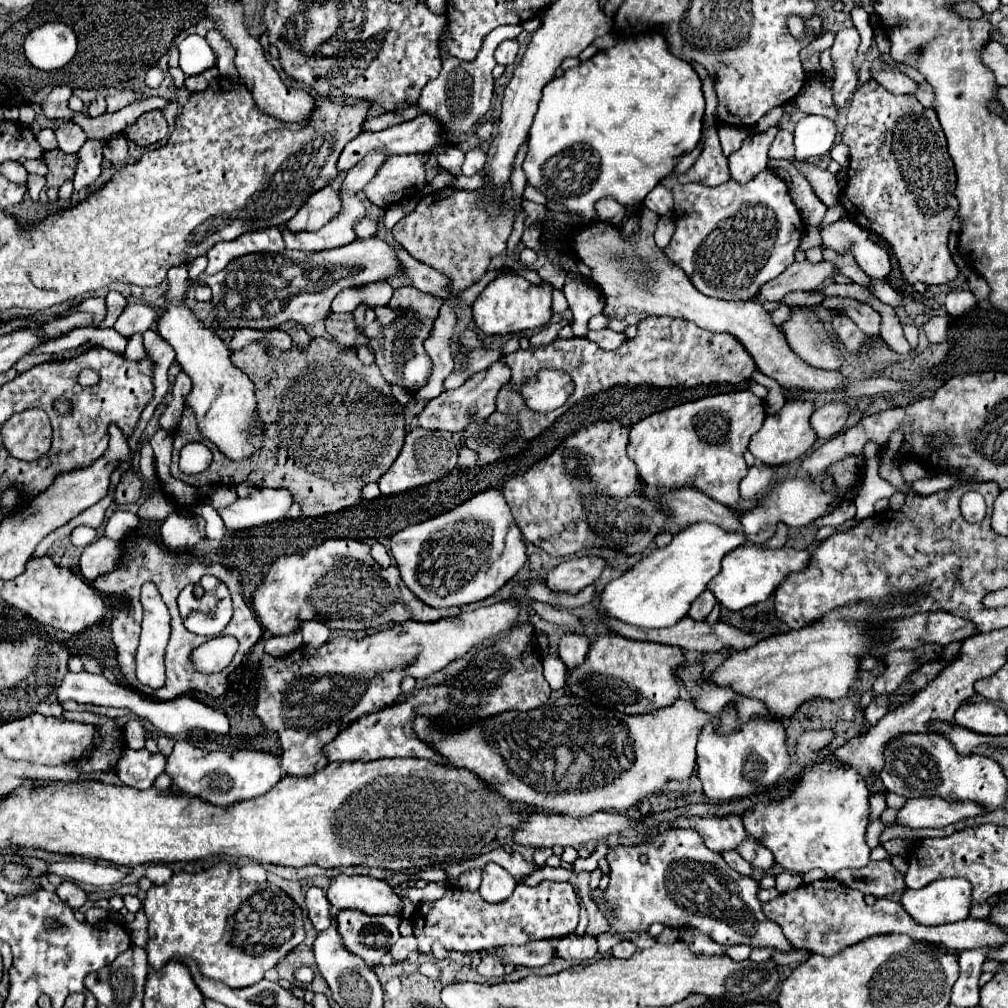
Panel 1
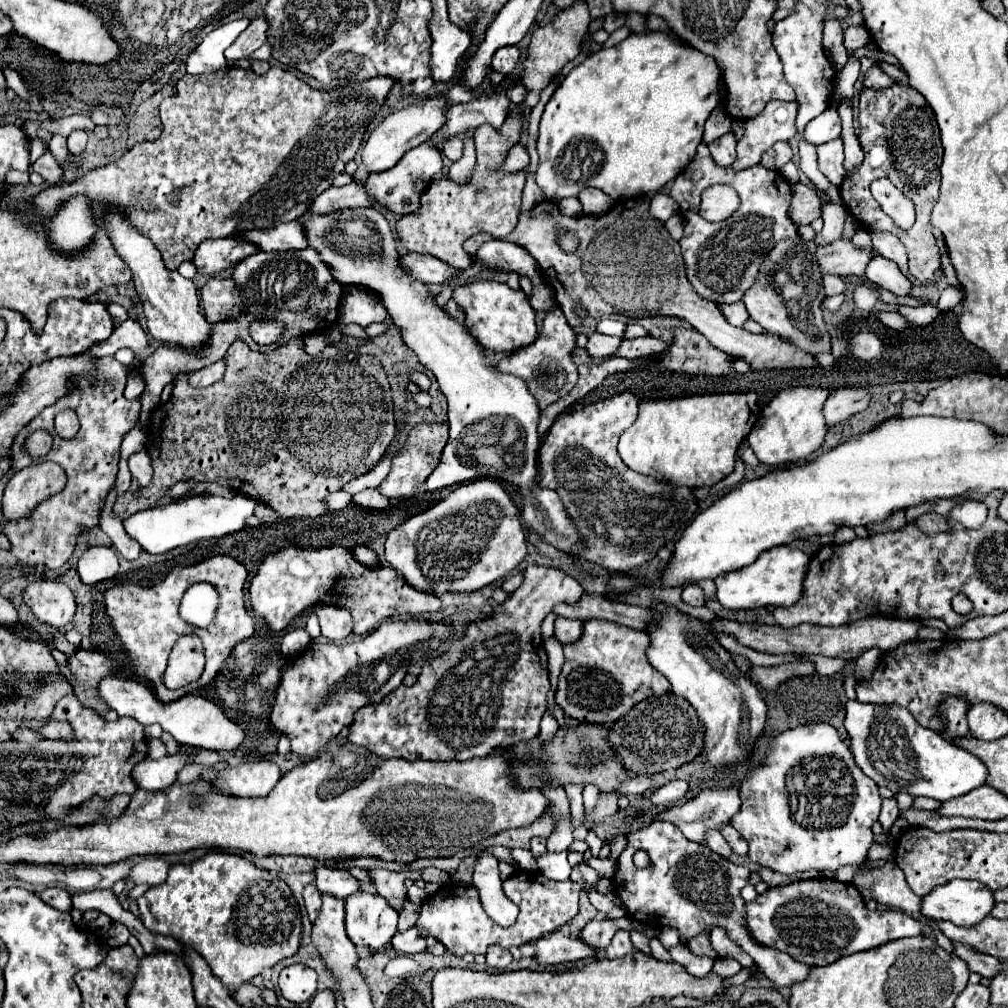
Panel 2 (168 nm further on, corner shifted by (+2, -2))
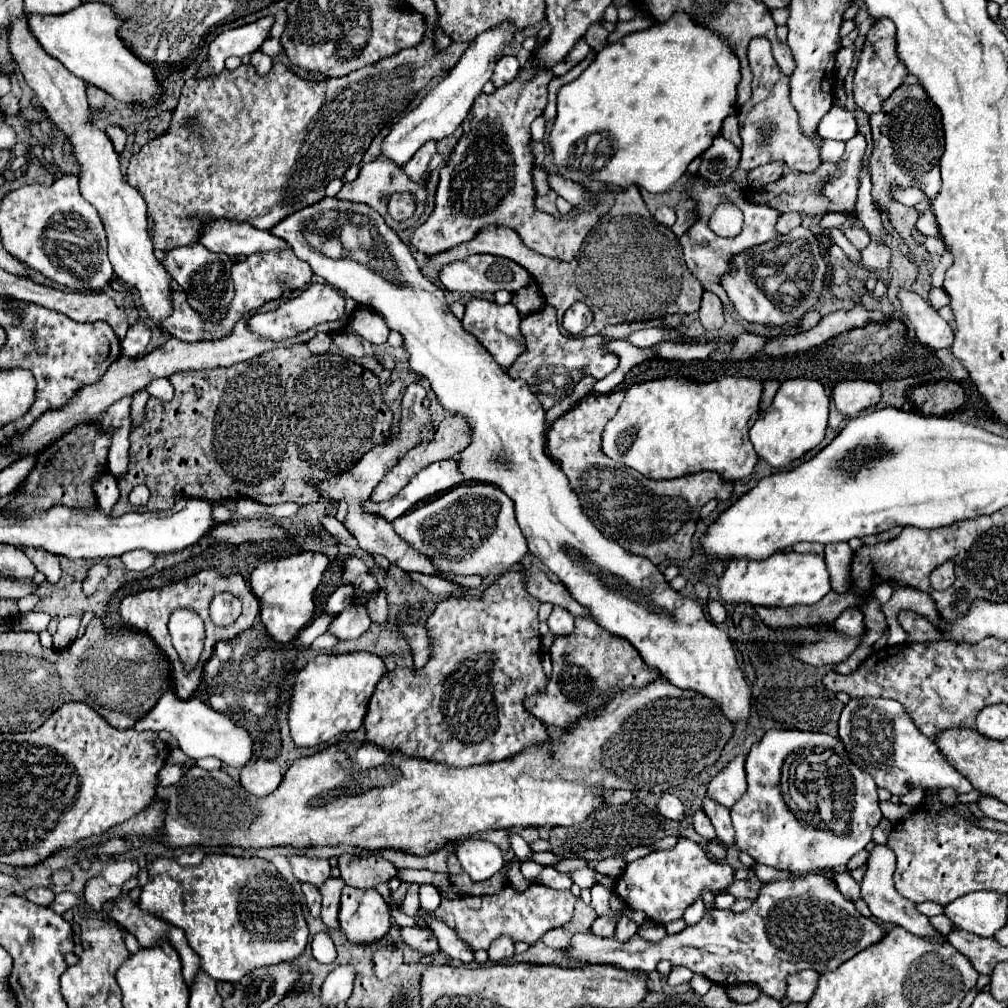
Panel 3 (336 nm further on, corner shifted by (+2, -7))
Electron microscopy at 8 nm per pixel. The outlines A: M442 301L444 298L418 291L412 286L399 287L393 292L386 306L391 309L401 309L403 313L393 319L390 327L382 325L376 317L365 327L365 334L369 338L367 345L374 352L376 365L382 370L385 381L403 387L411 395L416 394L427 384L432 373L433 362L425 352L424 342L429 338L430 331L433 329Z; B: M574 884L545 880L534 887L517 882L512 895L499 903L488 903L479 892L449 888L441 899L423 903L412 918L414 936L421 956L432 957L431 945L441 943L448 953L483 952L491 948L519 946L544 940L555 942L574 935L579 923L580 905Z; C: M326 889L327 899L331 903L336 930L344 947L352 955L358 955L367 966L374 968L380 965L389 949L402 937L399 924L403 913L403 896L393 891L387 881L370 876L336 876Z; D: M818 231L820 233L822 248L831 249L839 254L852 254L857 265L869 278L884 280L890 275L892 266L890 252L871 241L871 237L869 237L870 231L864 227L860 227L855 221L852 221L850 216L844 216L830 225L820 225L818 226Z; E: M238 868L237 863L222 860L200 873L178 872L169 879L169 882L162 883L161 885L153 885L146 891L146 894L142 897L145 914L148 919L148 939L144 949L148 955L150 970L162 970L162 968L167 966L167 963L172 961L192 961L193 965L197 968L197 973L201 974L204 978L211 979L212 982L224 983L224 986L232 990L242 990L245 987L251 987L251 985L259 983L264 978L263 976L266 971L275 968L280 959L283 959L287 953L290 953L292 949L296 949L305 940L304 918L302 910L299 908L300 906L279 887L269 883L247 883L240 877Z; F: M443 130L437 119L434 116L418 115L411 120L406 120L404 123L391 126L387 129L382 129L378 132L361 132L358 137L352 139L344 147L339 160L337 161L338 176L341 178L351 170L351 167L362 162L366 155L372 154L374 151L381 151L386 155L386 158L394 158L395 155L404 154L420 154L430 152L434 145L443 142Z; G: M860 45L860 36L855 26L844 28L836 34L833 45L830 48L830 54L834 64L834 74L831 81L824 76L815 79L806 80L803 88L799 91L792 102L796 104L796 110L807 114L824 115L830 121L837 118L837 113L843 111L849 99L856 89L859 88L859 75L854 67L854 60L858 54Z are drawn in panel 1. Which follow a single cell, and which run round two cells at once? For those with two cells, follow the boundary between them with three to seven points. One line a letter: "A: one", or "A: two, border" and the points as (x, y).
A: one
B: one
C: two, border (335, 912), (341, 909), (356, 909), (371, 915), (398, 914), (401, 916)
D: one
E: one
F: one
G: two, border (831, 81), (829, 89), (837, 112)

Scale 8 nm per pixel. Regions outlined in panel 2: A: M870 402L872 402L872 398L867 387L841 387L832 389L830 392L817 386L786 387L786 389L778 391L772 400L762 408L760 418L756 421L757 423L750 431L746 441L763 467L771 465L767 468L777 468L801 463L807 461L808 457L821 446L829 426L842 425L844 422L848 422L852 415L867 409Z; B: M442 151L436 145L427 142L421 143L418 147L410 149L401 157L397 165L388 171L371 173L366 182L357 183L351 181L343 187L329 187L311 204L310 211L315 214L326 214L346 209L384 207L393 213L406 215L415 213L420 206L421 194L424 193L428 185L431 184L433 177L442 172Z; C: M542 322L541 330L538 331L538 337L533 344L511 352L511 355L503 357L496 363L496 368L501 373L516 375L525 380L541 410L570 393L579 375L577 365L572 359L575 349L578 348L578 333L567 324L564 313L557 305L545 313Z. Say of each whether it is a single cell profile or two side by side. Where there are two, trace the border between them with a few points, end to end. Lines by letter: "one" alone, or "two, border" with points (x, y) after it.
A: two, border (828, 392), (822, 407), (822, 414), (828, 426)
B: two, border (365, 182), (364, 187), (374, 199), (376, 206)
C: one

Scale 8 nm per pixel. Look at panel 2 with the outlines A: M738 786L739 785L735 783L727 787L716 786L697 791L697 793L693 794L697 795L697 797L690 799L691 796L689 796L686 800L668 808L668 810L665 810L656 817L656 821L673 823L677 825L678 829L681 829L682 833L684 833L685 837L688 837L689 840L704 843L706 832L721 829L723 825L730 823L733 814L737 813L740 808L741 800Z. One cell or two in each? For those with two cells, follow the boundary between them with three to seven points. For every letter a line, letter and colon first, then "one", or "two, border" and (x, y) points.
A: one

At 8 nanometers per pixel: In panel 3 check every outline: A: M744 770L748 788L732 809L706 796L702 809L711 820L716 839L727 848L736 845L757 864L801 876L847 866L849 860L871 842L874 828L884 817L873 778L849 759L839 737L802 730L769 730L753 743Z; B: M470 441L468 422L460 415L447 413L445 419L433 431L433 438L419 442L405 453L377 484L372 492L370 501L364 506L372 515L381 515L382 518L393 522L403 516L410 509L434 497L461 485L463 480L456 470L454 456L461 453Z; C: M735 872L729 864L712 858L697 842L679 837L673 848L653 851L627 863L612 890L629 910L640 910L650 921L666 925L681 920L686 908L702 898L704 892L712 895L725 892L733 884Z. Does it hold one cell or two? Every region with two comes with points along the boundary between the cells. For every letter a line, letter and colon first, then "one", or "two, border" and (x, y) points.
A: two, border (730, 809), (729, 816), (736, 844)
B: two, border (453, 459), (446, 458), (434, 461), (421, 469), (395, 495), (382, 501), (370, 501)
C: one

